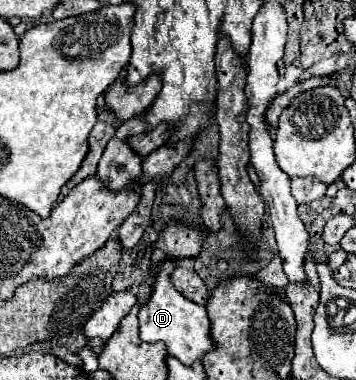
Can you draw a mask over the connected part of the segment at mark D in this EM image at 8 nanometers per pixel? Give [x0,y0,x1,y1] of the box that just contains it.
[140,272,216,364]

